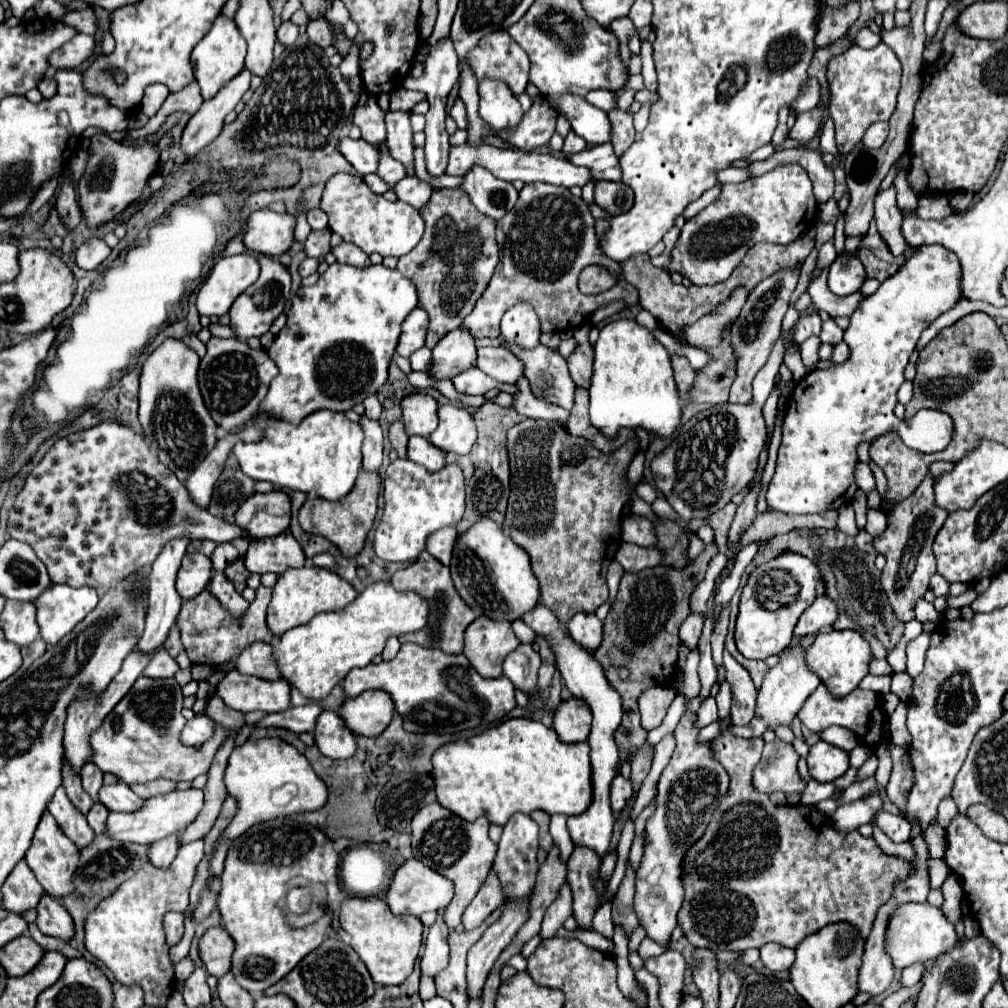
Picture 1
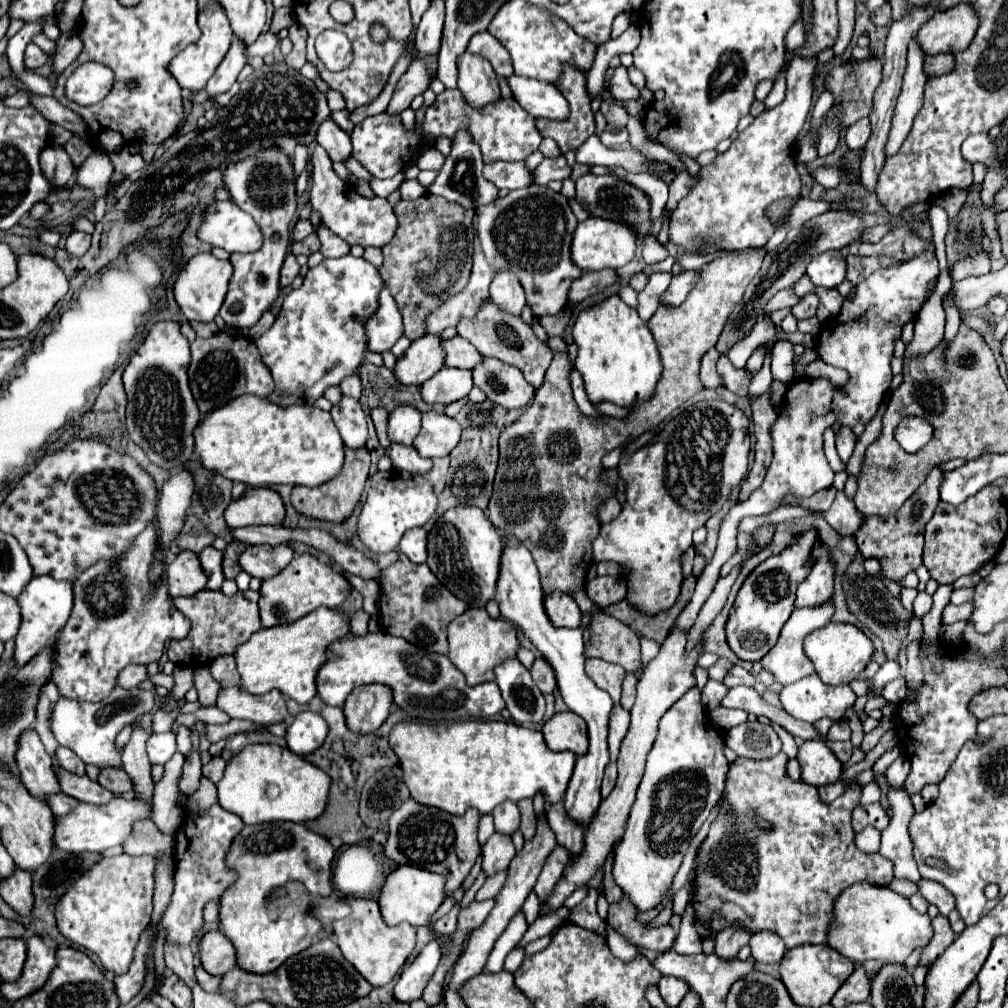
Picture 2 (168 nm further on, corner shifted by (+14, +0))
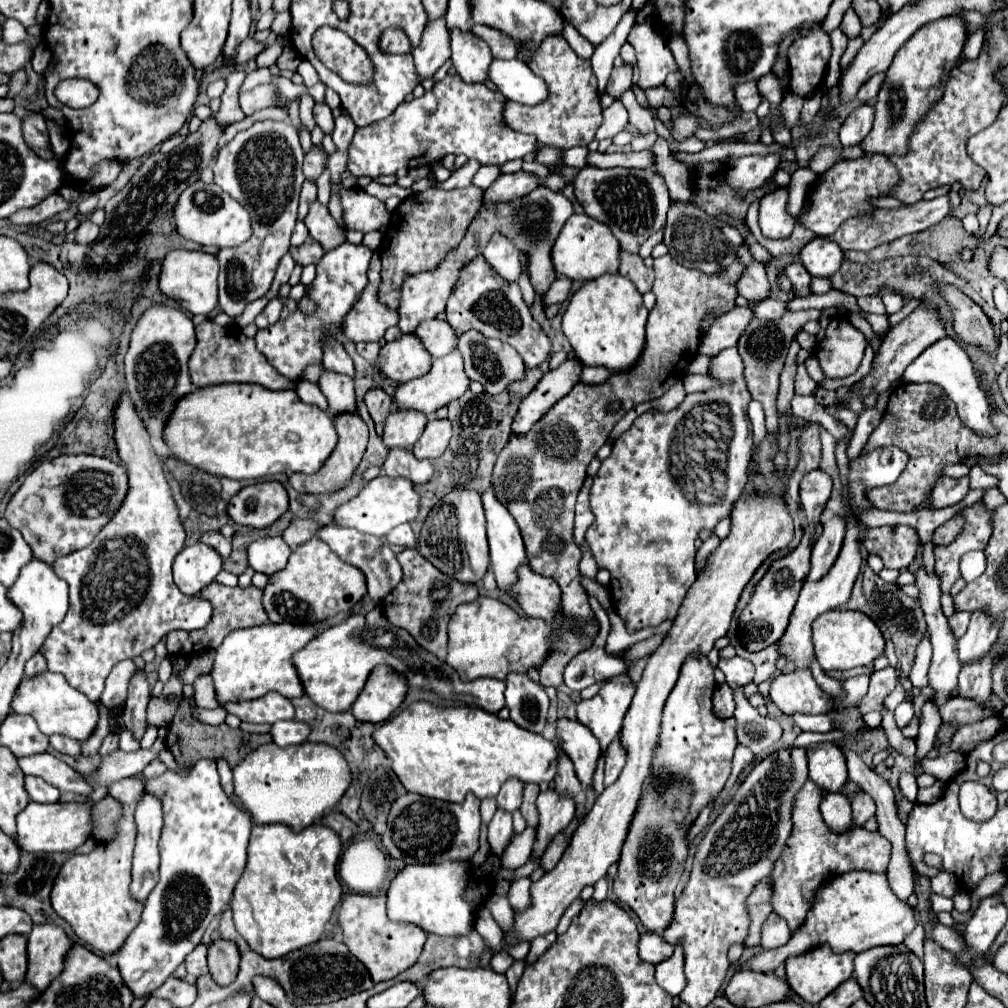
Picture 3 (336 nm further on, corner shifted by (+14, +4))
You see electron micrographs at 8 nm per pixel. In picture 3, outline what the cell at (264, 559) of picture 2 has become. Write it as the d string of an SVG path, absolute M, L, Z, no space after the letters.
M278 536L278 538L260 538L250 544L248 548L248 560L250 566L256 572L262 572L266 576L282 570L288 564L290 546Z

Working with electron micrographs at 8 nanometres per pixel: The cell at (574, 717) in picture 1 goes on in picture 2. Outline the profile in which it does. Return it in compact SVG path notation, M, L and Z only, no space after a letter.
M558 712L544 726L542 734L550 750L572 750L574 754L584 754L588 748L586 726L574 712Z

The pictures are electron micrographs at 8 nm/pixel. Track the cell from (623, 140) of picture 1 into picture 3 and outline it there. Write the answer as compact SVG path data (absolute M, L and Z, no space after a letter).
M622 64L620 68L614 68L612 70L612 76L610 76L610 82L608 82L608 88L606 92L618 100L618 96L628 90L632 84L632 66L630 64Z

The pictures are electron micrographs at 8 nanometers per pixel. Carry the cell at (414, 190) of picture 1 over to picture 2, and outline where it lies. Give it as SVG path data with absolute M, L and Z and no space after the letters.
M353 156L344 164L356 178L369 181L373 179L373 176Z

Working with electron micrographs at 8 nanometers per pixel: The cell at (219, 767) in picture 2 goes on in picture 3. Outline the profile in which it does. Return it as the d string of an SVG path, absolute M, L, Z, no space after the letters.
M198 760L186 776L178 776L176 770L166 770L160 776L148 778L144 792L156 796L162 802L164 826L160 836L160 880L146 898L142 918L130 932L128 940L118 950L118 970L126 986L136 998L150 996L164 984L168 976L184 962L184 958L202 942L204 930L212 918L230 902L236 882L246 866L246 848L250 840L250 818L238 810L220 786L220 776L214 760Z

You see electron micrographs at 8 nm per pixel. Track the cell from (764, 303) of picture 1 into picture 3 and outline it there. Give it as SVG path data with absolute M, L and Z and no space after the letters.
M940 196L934 200L920 200L916 204L898 208L898 210L880 210L874 214L874 220L864 220L864 218L852 218L836 232L836 236L830 236L828 240L834 240L842 250L872 250L884 242L892 242L900 236L912 234L912 232L922 232L930 228L932 224L938 224L946 214L950 212L950 196Z

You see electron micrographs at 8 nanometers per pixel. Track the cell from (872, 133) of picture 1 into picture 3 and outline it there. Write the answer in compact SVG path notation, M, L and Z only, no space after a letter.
M862 104L860 108L856 108L842 124L840 128L840 144L842 146L854 146L854 144L860 144L870 128L872 128L872 122L874 122L874 108L870 104Z

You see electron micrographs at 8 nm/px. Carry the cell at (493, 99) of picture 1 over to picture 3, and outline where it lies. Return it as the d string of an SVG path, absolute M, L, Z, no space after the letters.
M454 28L450 30L450 48L454 56L454 68L464 80L484 82L488 78L492 52L484 40L480 40L472 32L462 32Z

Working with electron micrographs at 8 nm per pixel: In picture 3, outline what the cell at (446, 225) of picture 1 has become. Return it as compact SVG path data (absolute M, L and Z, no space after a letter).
M468 186L462 190L442 190L430 188L420 194L412 194L400 202L392 212L390 228L384 234L380 252L382 252L382 284L378 290L378 300L390 310L398 308L400 284L416 272L424 272L440 264L440 260L460 244L470 222L480 210L482 190Z

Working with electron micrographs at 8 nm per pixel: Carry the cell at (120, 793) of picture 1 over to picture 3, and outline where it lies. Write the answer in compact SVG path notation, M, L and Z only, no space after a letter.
M48 752L42 754L34 754L34 756L22 756L18 758L18 766L22 768L24 774L32 774L38 776L42 780L46 780L48 784L56 786L60 792L68 790L68 792L78 792L88 796L92 792L92 788L88 788L82 780L82 776L68 768L68 764L64 764L62 760L52 758Z

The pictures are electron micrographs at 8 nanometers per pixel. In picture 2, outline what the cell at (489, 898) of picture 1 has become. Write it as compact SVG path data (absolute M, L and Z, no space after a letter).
M494 832L482 848L482 872L486 874L486 878L498 872L504 872L514 854L516 854L516 848L512 840Z

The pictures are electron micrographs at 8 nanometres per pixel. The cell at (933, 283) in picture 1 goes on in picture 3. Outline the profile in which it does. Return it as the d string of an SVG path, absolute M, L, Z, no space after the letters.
M837 316L824 330L814 356L819 360L824 377L846 378L858 370L864 348L864 334L854 328L848 319Z

